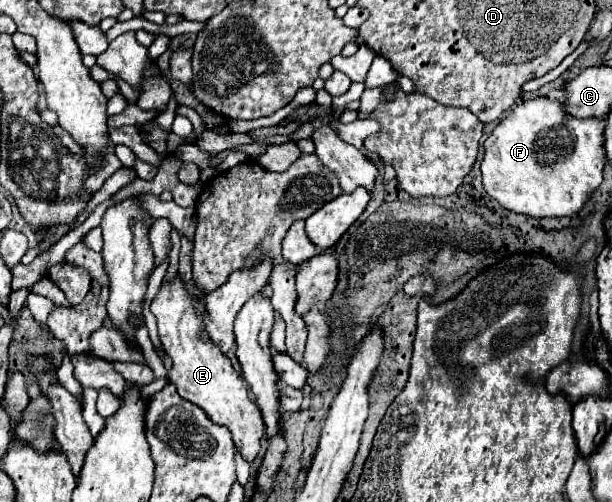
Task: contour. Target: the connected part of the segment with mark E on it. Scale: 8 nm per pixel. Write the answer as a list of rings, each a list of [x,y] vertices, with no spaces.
[[[175,275],[171,281],[161,283],[159,293],[151,301],[151,313],[157,317],[159,339],[173,359],[169,381],[177,385],[177,391],[179,395],[183,395],[183,399],[199,405],[213,423],[225,425],[231,431],[241,455],[251,463],[261,449],[259,441],[265,433],[263,417],[259,415],[255,401],[249,397],[247,383],[243,383],[241,375],[233,369],[227,355],[221,353],[211,339],[203,339],[203,329],[207,325],[205,305],[191,297],[181,277]]]

